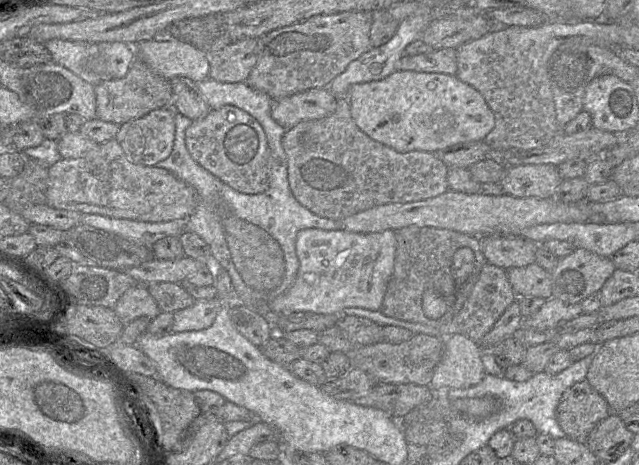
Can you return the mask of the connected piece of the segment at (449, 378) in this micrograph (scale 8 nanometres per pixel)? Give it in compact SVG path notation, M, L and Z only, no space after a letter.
M460 334L444 339L444 350L429 387L436 393L478 384L484 374L480 345Z

